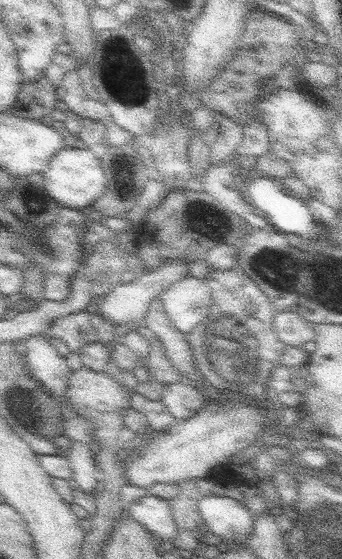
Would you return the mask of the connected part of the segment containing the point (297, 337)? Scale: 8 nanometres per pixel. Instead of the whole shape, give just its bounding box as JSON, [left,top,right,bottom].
[273,312,315,348]

